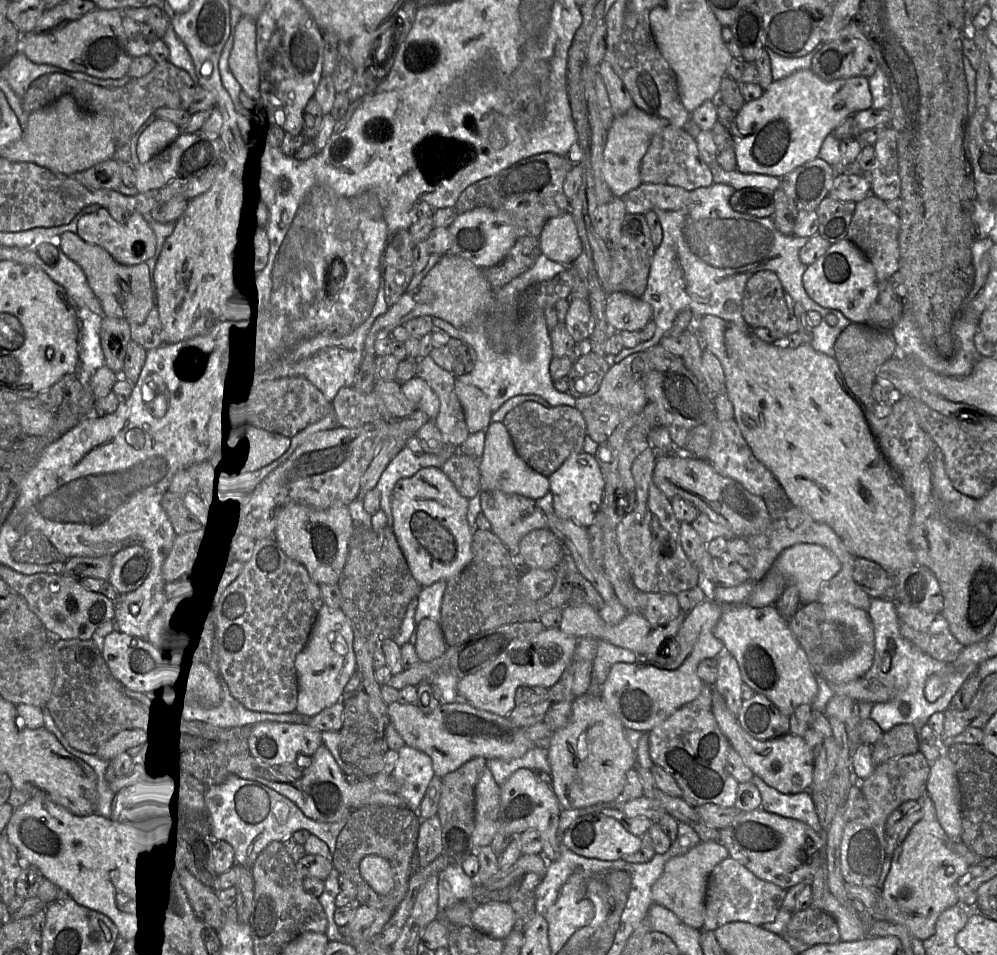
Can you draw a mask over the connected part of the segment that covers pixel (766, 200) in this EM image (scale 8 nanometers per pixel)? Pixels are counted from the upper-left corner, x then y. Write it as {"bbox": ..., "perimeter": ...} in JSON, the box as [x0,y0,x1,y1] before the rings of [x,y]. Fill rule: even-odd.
{"bbox":[730,187,775,217],"perimeter":[[[746,187],[736,190],[730,197],[731,207],[755,217],[769,217],[775,212],[774,191],[768,188]]]}

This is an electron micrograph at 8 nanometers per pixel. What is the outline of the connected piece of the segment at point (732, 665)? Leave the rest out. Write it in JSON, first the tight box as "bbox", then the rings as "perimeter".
{"bbox":[714,650,744,718],"perimeter":[[[726,650],[718,658],[718,677],[714,688],[724,698],[729,710],[738,718],[743,704],[744,680],[737,660]]]}

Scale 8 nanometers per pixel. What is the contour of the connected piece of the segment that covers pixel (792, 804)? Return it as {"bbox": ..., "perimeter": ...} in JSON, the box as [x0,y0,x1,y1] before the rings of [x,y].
{"bbox":[753,775,827,833],"perimeter":[[[753,775],[753,783],[760,791],[761,809],[782,817],[800,820],[818,833],[827,831],[821,826],[819,817],[809,791],[796,794],[783,794],[769,786],[759,776]]]}

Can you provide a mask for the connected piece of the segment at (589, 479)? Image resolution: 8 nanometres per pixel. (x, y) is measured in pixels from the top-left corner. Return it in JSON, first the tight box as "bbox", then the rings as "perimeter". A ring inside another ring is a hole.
{"bbox":[549,452,604,528],"perimeter":[[[585,452],[569,456],[549,477],[554,511],[559,518],[571,519],[587,528],[593,524],[604,495],[604,478],[595,455]]]}

